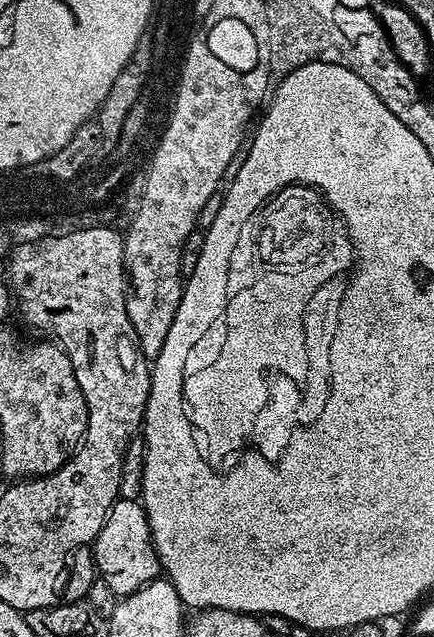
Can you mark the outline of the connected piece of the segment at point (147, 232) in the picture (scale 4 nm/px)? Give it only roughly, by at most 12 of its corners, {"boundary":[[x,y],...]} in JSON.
{"boundary":[[183,83],[139,218],[123,241],[161,313],[127,311],[139,351],[161,353],[197,213],[244,146],[259,89]]}

